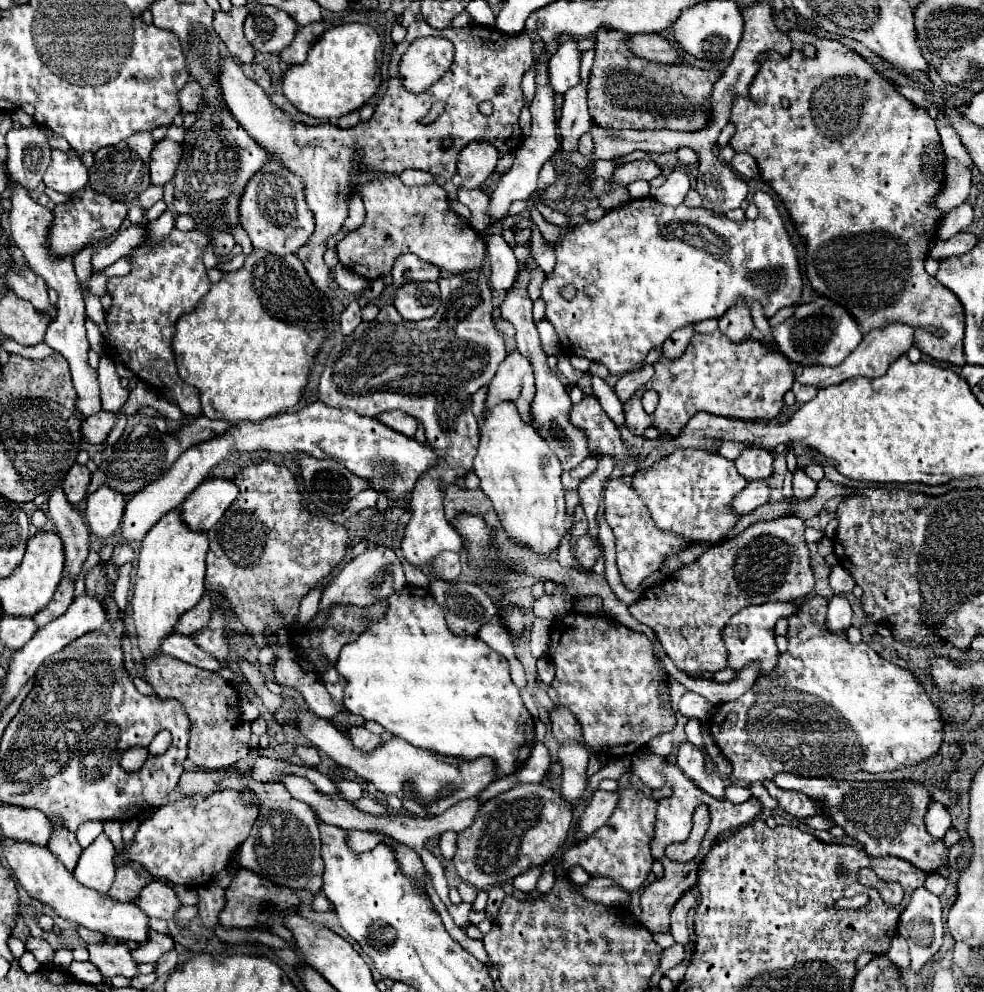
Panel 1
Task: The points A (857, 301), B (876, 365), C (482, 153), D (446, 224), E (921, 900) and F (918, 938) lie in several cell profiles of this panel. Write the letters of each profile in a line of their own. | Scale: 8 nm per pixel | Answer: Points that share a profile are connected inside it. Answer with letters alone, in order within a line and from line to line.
A
B
C
D
E F

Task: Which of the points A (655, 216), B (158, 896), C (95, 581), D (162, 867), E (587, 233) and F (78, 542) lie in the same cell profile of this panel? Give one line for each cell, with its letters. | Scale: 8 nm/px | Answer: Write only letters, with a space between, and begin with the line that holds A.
A E
B
C
D
F

